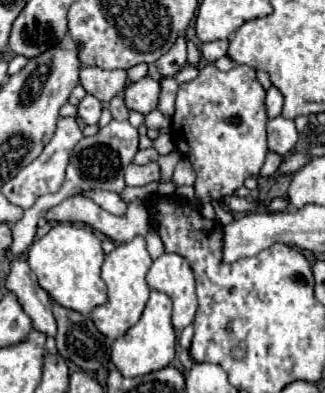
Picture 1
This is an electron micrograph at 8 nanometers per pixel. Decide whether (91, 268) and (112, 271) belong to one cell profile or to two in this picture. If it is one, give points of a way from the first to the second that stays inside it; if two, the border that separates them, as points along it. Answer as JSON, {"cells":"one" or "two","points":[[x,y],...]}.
{"cells":"two","points":[[91,315],[97,306],[104,306],[108,302],[107,285],[101,278],[101,268],[103,267],[106,255]]}

